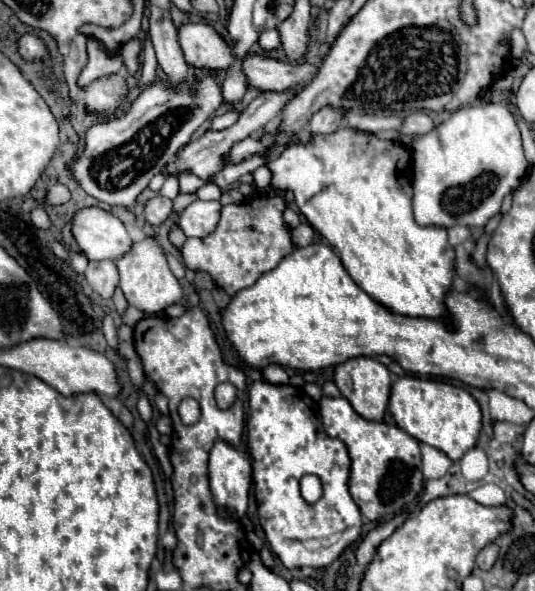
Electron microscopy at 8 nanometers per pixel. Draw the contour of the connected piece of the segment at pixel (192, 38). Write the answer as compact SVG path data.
M184 23L178 27L178 43L192 69L230 71L238 61L232 45L208 23Z

